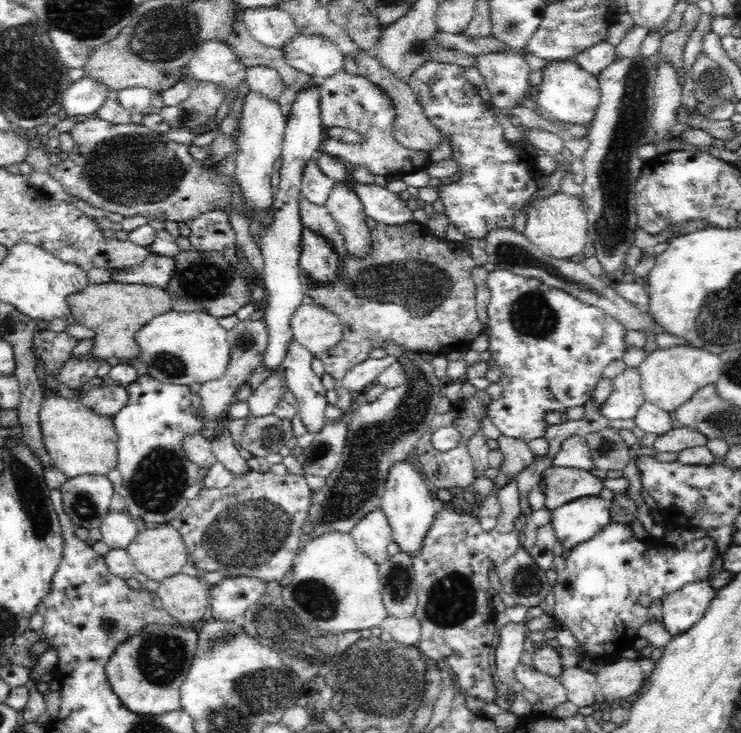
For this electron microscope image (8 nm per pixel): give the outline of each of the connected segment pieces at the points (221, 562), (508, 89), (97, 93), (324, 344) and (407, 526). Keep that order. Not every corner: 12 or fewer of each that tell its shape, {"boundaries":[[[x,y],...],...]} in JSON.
{"boundaries":[[[271,470],[170,522],[203,574],[282,581],[313,491]],[[519,52],[474,57],[500,109],[528,98],[530,73]],[[88,75],[64,92],[70,118],[94,114],[107,102],[104,84]],[[300,304],[290,320],[293,340],[314,356],[343,338],[340,319]],[[390,467],[380,508],[412,556],[439,509],[421,472]]]}

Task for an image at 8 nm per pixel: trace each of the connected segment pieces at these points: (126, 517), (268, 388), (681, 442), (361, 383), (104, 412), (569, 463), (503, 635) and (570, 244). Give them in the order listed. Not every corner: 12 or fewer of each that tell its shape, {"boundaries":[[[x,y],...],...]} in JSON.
{"boundaries":[[[125,511],[102,518],[101,541],[127,550],[141,524]],[[276,370],[247,399],[250,414],[273,414],[286,391]],[[694,428],[658,435],[651,452],[677,452],[704,446],[707,436]],[[368,357],[340,381],[350,393],[364,392],[397,361]],[[89,384],[75,392],[84,406],[113,417],[128,402],[122,385]],[[583,436],[562,442],[553,465],[590,471],[592,449]],[[506,624],[495,653],[496,676],[508,693],[524,690],[515,670],[527,626]],[[558,191],[534,201],[523,234],[544,254],[581,255],[589,223]]]}

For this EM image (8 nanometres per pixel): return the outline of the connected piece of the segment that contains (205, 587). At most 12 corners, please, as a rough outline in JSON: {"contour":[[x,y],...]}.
{"contour":[[176,574],[155,594],[179,624],[208,616],[211,586]]}

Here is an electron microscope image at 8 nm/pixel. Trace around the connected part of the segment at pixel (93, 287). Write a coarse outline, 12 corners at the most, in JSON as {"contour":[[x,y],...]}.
{"contour":[[114,281],[68,296],[96,331],[89,358],[140,356],[136,332],[173,309],[166,289]]}

